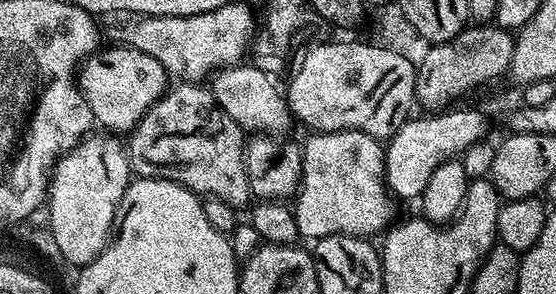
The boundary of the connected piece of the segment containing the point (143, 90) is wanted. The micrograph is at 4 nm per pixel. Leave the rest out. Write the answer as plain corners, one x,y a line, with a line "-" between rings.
125,46
113,47
103,47
87,56
76,73
76,79
84,102
88,102
88,108
92,110
95,125
110,134
129,134
140,118
144,118
150,107
168,91
168,77
164,66
160,66
152,54

